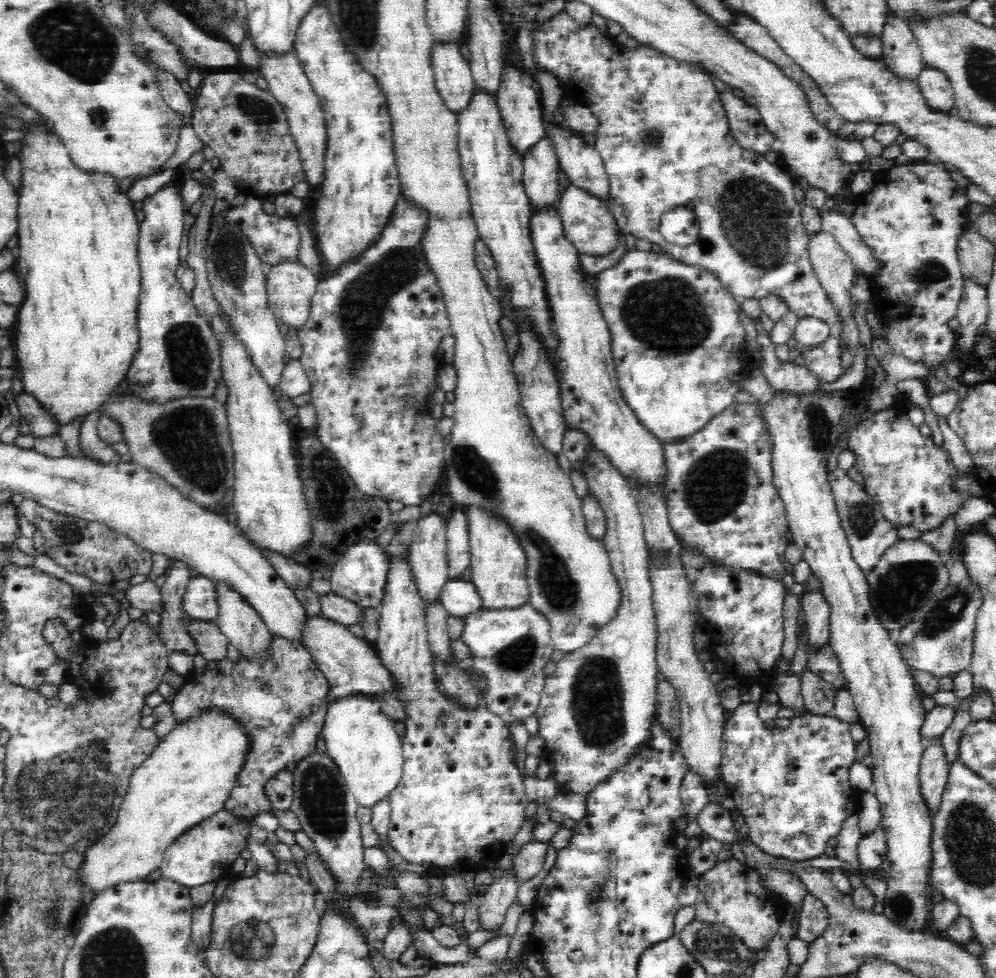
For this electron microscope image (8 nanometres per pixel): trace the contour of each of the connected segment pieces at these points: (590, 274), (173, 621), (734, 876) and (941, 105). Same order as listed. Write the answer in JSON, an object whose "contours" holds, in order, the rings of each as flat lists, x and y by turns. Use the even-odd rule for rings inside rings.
{"contours":[[[619,232,612,247,606,255,593,255,578,253,578,266,579,272,581,272,581,278,594,292,596,303,598,301,598,282,599,274,602,274,604,270,614,268,614,266,620,263,620,260,629,252,628,244,626,244,626,238,624,238,622,232]],[[170,561,170,571,160,588,162,608,159,612,160,622,154,629,160,642,170,652,183,652,187,655,198,654,195,642,184,625,186,612,183,609,183,597,189,583,190,572,186,564,180,561]],[[732,856,699,874,698,890,693,920,729,928,750,952,762,950,772,943,780,926,780,912,789,908,787,902,764,886,758,869,748,868]],[[926,67,917,78,920,91,927,98,928,105,938,111,950,111,955,107,955,94,944,72]]]}

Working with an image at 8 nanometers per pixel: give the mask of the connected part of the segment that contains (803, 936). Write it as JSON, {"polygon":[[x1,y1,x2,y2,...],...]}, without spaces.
{"polygon":[[811,893,806,894,799,912,797,938,810,945,826,932,829,920,826,905]]}

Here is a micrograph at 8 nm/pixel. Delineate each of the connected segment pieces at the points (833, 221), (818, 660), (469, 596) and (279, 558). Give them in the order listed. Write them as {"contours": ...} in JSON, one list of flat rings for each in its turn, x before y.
{"contours":[[[825,205,818,209,821,220,821,230,835,237,835,241,844,249,859,272,868,278,876,273,877,264,874,261,872,250,865,246,850,217,836,208,827,208]],[[806,626,797,628,795,633,797,640,804,640,802,644,804,644,806,656,808,656,807,670,827,682,834,692,847,688,846,677,842,674,838,657,834,653,832,645,826,642,820,647,812,646,810,639,808,639,808,627]],[[462,578,449,580,439,600,453,617,463,618,481,609,481,599,474,583]],[[255,546,260,554,270,563,270,566,285,580,287,586,296,590,296,588,310,589,312,574,309,568,301,563,295,562,292,557,284,555,278,551,272,551,262,547]]]}

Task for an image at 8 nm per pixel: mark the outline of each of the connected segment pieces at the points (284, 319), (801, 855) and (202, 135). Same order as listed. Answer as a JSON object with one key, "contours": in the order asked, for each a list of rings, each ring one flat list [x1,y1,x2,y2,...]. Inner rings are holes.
{"contours":[[[284,259,284,262,266,266,266,290,269,309,280,323,300,328,309,317,311,300,320,280,304,264,297,260]],[[742,702,732,712,732,716,727,718,723,725,722,736,722,762,720,764,720,772,722,773,723,780,726,782,729,794,736,801,736,808,742,814,745,824,749,829,749,837,756,846,762,847,764,852,774,856,790,858,797,861,810,860,810,858,820,857,827,854,826,849,830,840,838,834,842,823,852,816,857,811,859,804,859,791,850,785,848,781,848,768,855,758,857,743,852,739,850,725,841,721,838,717,831,715,818,716,815,714,806,714,798,717,791,718,790,726,786,729,768,728,764,722,760,720,757,713,757,708,760,704,758,702]],[[202,70,203,79,194,100,191,126,205,146,216,152,220,169,232,178,241,194,266,198,268,195,279,195,289,192,298,182,307,178,304,161,300,159,299,147,292,137,284,108,268,90,261,90,253,83,244,81,242,75,231,70]]]}

